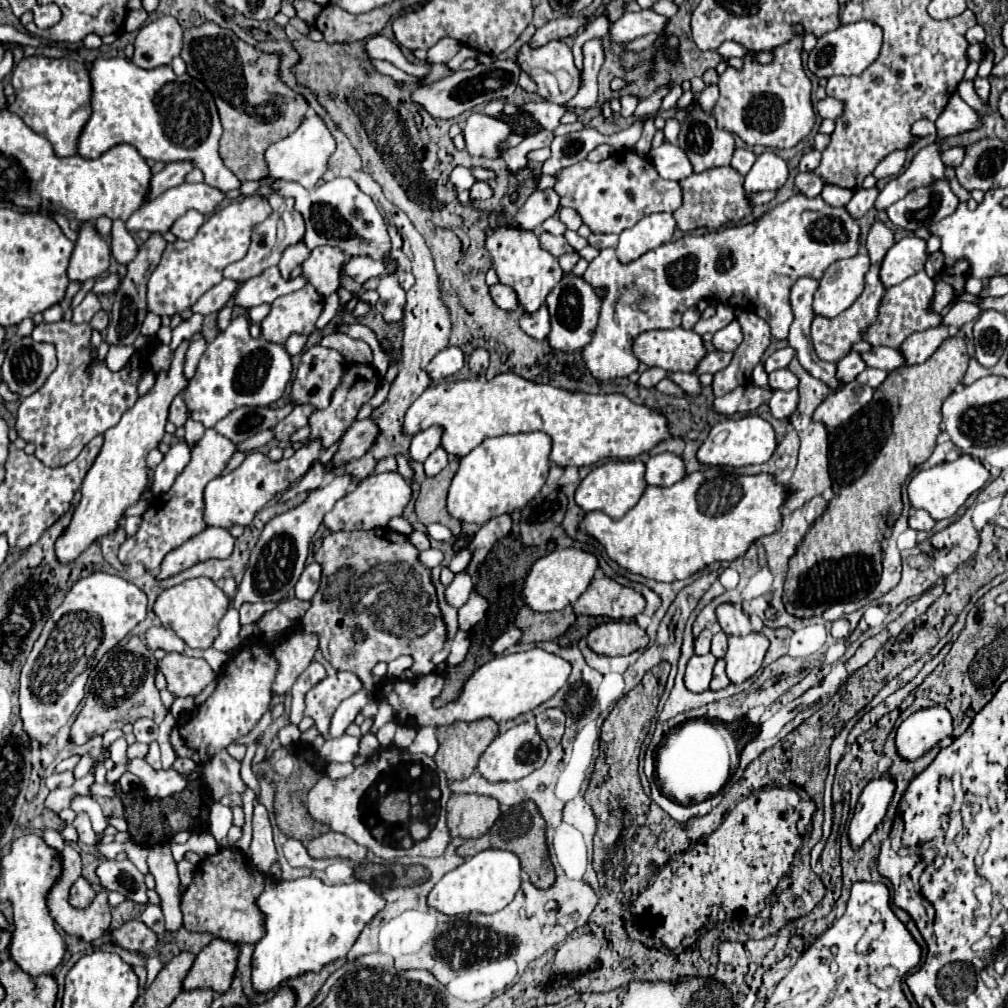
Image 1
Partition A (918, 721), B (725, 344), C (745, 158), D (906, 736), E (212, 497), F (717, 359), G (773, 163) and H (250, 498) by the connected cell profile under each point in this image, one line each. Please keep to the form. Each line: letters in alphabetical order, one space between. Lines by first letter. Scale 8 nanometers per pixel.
A D
B
C
E H
F
G

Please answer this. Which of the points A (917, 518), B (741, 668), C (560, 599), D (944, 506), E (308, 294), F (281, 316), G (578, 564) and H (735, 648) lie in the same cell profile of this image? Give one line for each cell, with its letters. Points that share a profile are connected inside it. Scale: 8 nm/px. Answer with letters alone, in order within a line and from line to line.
A
B H
C G
D
E F

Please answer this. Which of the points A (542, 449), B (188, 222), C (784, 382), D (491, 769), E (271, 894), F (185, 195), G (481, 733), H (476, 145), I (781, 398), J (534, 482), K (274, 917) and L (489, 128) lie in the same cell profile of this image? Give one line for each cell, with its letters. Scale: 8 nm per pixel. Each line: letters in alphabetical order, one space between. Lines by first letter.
A J
B
C
D
E K
F
G
H L
I

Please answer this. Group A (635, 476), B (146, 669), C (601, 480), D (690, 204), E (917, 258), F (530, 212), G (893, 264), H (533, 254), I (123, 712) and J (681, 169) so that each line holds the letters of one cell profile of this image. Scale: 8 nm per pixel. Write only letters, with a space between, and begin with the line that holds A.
A C
B I
D
E G
F
H
J

